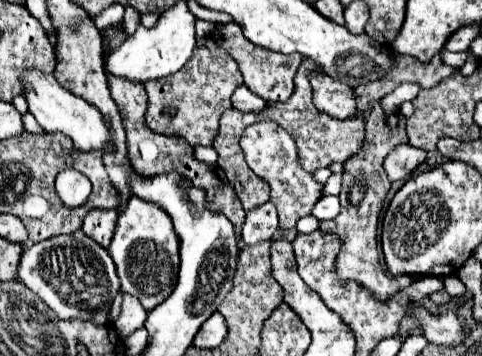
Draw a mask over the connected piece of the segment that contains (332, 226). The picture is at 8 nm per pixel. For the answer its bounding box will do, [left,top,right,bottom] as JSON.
[320,104,412,302]

